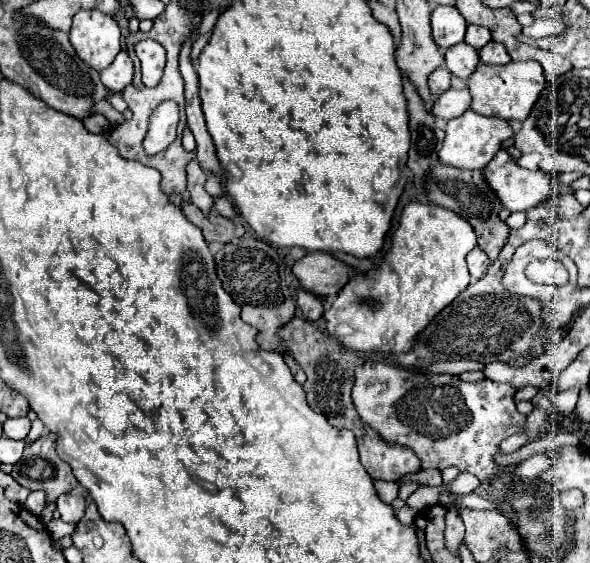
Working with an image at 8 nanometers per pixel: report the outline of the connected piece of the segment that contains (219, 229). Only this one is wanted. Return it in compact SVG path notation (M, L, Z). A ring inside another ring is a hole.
M182 201L180 209L188 221L192 221L196 227L200 227L200 231L204 233L204 239L208 243L212 243L212 241L228 243L234 237L242 237L246 233L244 225L240 225L232 219L226 219L218 213L204 213L196 205L192 205L190 201Z

